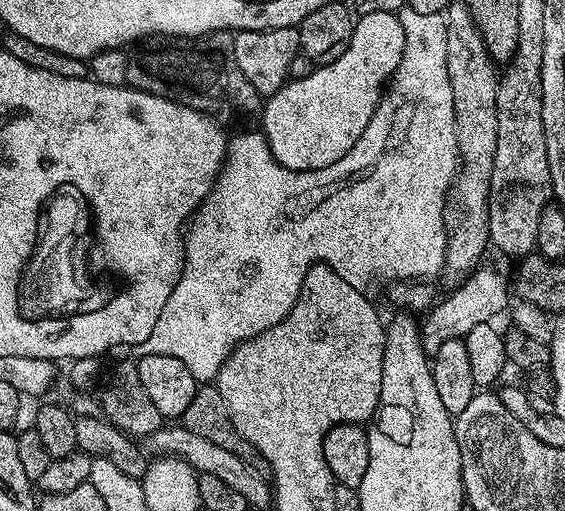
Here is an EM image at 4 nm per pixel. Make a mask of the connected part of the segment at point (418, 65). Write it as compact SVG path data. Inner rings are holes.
M413 35L413 63L405 63L402 59L399 61L381 99L377 102L371 121L367 121L367 129L363 129L359 141L355 141L353 148L343 157L339 157L335 165L327 165L314 171L292 171L273 156L269 141L260 130L245 131L234 139L230 138L225 149L222 169L213 181L213 188L193 212L184 228L185 264L181 270L181 279L175 285L175 289L171 289L171 297L167 297L167 305L163 305L163 313L159 313L155 329L151 329L151 337L137 344L136 354L142 356L163 353L163 357L175 357L178 361L183 361L187 369L191 369L191 377L195 377L198 384L209 385L216 380L226 356L237 344L279 325L288 317L293 302L301 292L303 277L312 263L320 261L329 264L335 273L339 273L339 277L343 277L343 281L347 281L347 285L358 289L364 289L372 279L420 280L422 277L431 277L427 275L433 275L437 270L440 272L445 266L443 205L445 194L449 192L449 184L453 182L458 166L457 126L453 116L451 81L447 77L447 67L437 67L437 43L429 43L429 37L425 35Z

